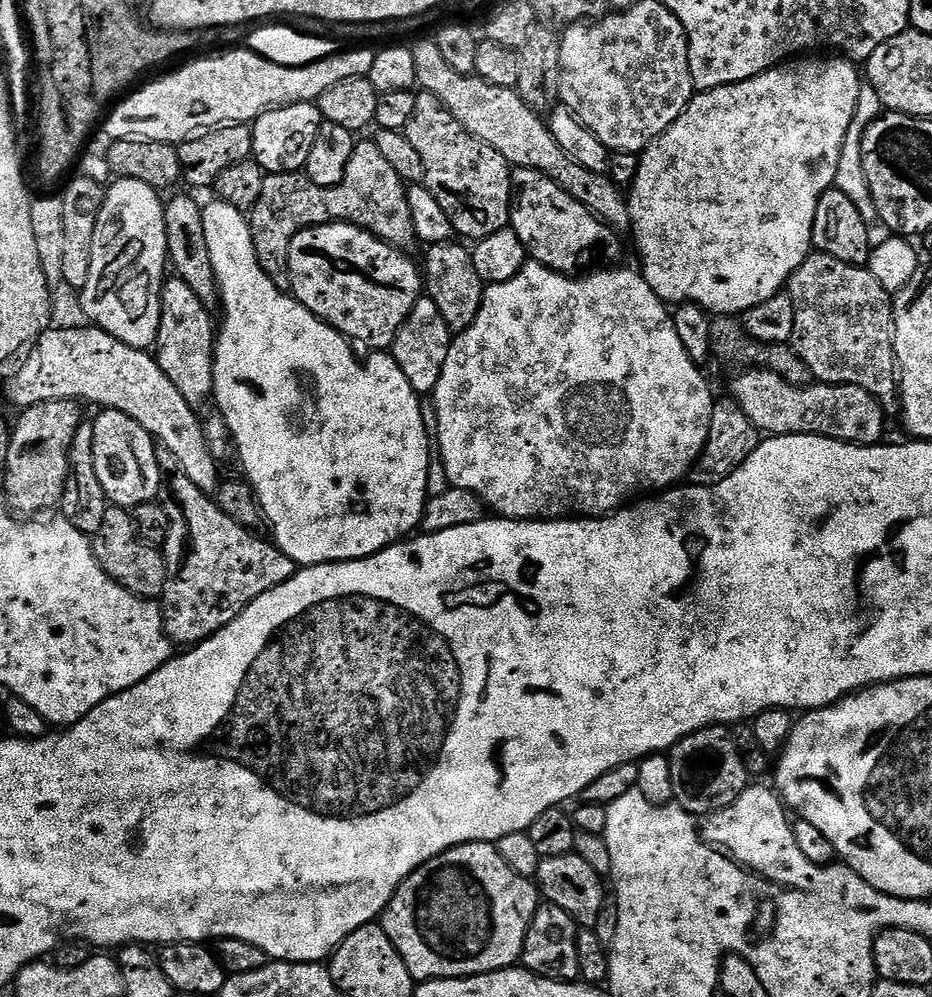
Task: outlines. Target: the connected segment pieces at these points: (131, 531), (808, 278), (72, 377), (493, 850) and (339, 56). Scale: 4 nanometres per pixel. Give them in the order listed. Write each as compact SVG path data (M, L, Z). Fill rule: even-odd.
M110 506L106 510L98 533L98 559L100 567L119 581L124 588L136 596L145 598L163 597L164 587L168 581L168 567L164 561L164 553L159 547L147 544L136 529L136 521L132 519L127 508Z
M816 252L810 254L802 262L802 266L798 266L798 270L788 281L786 290L792 295L792 301L796 307L796 335L794 337L794 347L796 352L802 358L802 362L808 367L809 373L819 383L822 384L853 384L862 390L866 390L875 399L884 405L885 413L899 413L902 408L902 400L898 395L898 365L896 362L896 314L894 311L893 293L886 291L882 286L882 282L878 282L878 278L874 278L874 274L869 272L867 267L859 264L847 264L838 258L830 258L826 254Z
M87 326L88 328L56 327L49 327L47 332L42 333L40 339L23 357L24 365L13 374L12 381L8 384L8 396L17 404L17 409L23 410L51 400L75 400L77 402L89 400L92 404L100 404L101 409L118 410L134 418L164 448L170 450L176 458L179 469L187 474L194 486L198 486L208 495L213 495L219 489L222 477L218 470L219 461L214 458L213 452L209 448L203 421L192 402L185 398L174 382L170 381L155 355L145 349L128 346L126 342L114 338L108 332L95 326Z
M495 843L459 844L411 872L384 907L378 923L402 962L406 962L413 981L463 980L465 976L481 976L513 967L520 960L528 927L541 903L537 885L512 870Z
M352 48L349 52L337 51L322 60L315 60L313 64L303 64L301 68L291 68L270 62L265 56L259 56L251 50L228 51L232 50L224 50L221 56L212 56L209 60L196 60L193 64L178 69L173 76L164 76L161 80L146 85L141 92L133 91L128 94L133 96L125 95L115 105L117 108L112 113L107 113L108 121L107 116L103 121L107 139L114 141L122 138L142 138L178 146L185 138L201 130L219 128L222 124L252 124L263 112L269 112L271 108L281 108L287 104L311 104L319 101L320 96L330 90L330 86L338 86L338 82L346 82L359 76L367 77L376 57L373 49Z

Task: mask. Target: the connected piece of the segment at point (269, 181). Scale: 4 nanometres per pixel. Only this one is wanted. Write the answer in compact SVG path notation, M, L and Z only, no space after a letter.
M357 139L350 166L338 186L318 186L303 171L265 175L262 198L258 198L252 208L250 223L258 262L276 284L285 283L290 242L294 242L302 230L317 228L319 224L356 224L367 232L373 232L379 240L386 240L393 248L401 250L408 250L412 243L417 243L404 180L398 170L394 170L394 166L382 158L382 150L378 150L375 139L363 139Z

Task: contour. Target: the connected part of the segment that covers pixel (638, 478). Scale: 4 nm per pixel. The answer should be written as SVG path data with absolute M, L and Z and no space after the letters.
M529 262L525 264L524 269L514 278L510 278L501 284L488 284L487 287L485 287L484 300L481 302L481 308L478 310L473 324L453 339L452 345L450 346L450 354L446 356L446 366L442 368L442 378L438 378L438 386L434 393L434 399L436 399L436 424L434 420L434 432L435 435L436 432L440 435L440 444L438 440L438 458L439 461L441 458L444 462L444 468L448 471L448 482L451 484L451 487L470 490L474 494L478 494L481 501L483 501L491 511L492 508L496 511L493 513L495 513L497 517L510 520L542 520L545 518L568 518L571 516L576 518L606 516L615 512L617 508L623 508L629 502L635 501L637 498L643 497L653 490L667 490L679 485L681 481L685 479L683 476L686 475L692 467L694 467L694 469L697 467L698 461L704 453L704 448L707 446L707 438L710 434L711 414L714 403L712 388L708 385L707 378L700 373L703 372L701 365L693 362L690 354L686 350L686 346L682 342L682 338L678 336L676 321L673 313L670 311L669 305L661 300L660 295L648 285L646 278L639 271L631 272L628 268L616 267L620 266L609 267L612 268L609 272L596 272L593 276L584 276L588 274L575 276L555 272L555 270L548 268L544 264Z

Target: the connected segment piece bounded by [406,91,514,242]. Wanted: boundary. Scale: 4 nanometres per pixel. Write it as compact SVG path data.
M421 91L416 101L406 135L422 157L422 166L426 166L423 186L446 212L455 235L475 242L509 227L514 207L514 172L508 160L494 146L466 131L434 94Z

